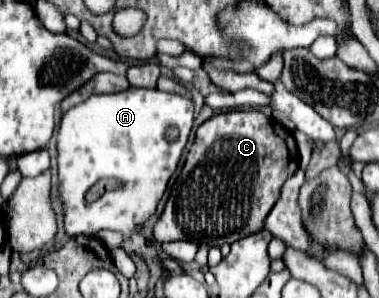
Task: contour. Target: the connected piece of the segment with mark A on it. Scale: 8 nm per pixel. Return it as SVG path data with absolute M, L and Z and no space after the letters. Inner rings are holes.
M128 88L116 94L90 96L82 104L68 110L58 128L56 148L58 148L58 196L64 210L64 230L70 238L76 234L94 236L100 230L108 229L124 236L134 236L143 229L144 223L156 211L160 198L166 192L168 180L172 178L182 150L188 142L188 134L192 130L194 120L194 104L190 98L182 94L168 94L156 88ZM168 126L178 126L180 136L176 142L166 142L164 132ZM102 178L120 178L122 182L118 190L105 192L98 200L87 204L84 200L86 192Z

